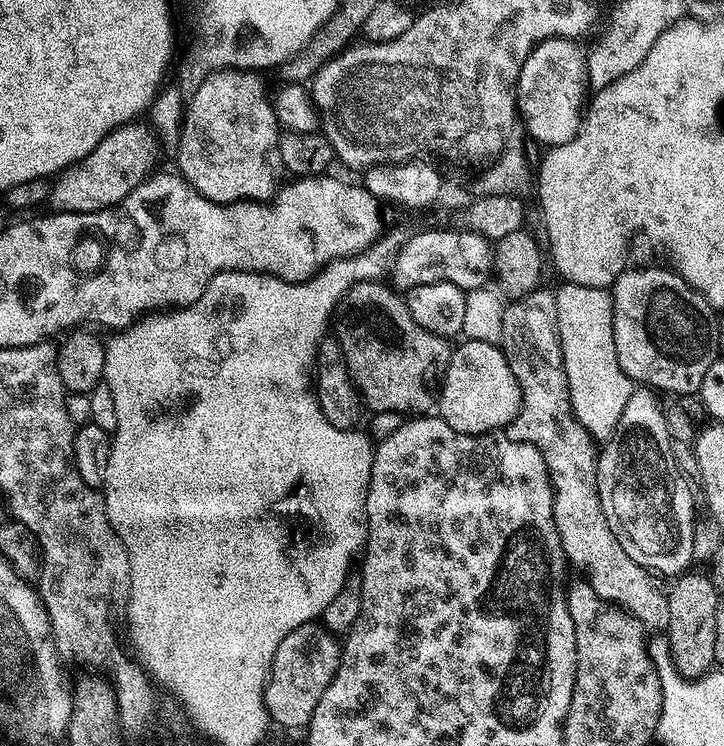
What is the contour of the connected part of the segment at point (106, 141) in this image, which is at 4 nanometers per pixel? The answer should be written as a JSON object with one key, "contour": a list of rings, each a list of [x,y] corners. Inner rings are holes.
{"contour":[[[144,122],[124,124],[102,138],[84,160],[65,168],[51,181],[47,203],[53,204],[51,207],[58,212],[100,212],[103,208],[115,208],[148,179],[156,158],[158,143],[151,127]]]}

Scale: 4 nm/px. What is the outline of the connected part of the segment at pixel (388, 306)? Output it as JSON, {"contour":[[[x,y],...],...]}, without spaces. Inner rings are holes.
{"contour":[[[364,280],[340,299],[334,313],[334,339],[342,350],[346,370],[350,370],[360,399],[367,407],[369,404],[376,412],[408,412],[404,414],[428,414],[437,407],[438,389],[450,362],[453,345],[445,337],[422,330],[422,326],[414,322],[414,314],[410,314],[407,299],[387,283]]]}

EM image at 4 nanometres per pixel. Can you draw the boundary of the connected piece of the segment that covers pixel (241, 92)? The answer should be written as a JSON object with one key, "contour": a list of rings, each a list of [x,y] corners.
{"contour":[[[225,68],[222,72],[212,72],[204,77],[204,81],[194,93],[194,98],[190,98],[182,112],[182,125],[180,126],[180,148],[174,159],[174,164],[178,169],[179,175],[188,185],[198,194],[202,194],[207,200],[213,200],[219,204],[236,204],[240,200],[259,200],[267,202],[276,195],[281,187],[282,165],[280,163],[280,137],[282,129],[276,120],[276,110],[273,101],[270,99],[270,92],[264,89],[264,80],[259,71],[241,70],[238,68]]]}

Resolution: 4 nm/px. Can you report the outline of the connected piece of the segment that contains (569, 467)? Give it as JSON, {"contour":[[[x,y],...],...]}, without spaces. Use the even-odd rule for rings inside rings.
{"contour":[[[544,286],[537,287],[535,292],[526,293],[521,300],[511,301],[505,307],[504,313],[508,316],[516,314],[516,316],[524,318],[524,326],[518,330],[510,328],[510,324],[508,324],[508,322],[512,322],[510,318],[502,318],[502,320],[506,320],[506,326],[502,326],[499,347],[501,351],[510,352],[512,356],[520,356],[520,366],[524,366],[524,368],[518,368],[522,372],[514,373],[514,370],[510,370],[514,374],[514,378],[517,379],[518,386],[521,387],[521,408],[518,410],[517,416],[507,424],[506,434],[514,442],[534,445],[544,459],[548,471],[548,482],[552,485],[552,520],[556,523],[560,544],[564,547],[565,561],[571,567],[573,564],[584,575],[581,577],[591,586],[594,594],[598,594],[598,598],[607,600],[608,603],[615,604],[617,608],[622,608],[630,613],[649,633],[667,633],[667,622],[669,621],[667,591],[656,585],[657,577],[653,573],[638,566],[638,562],[634,562],[634,558],[630,558],[630,554],[626,554],[626,550],[622,550],[622,546],[618,542],[618,538],[614,538],[614,530],[610,530],[610,522],[606,522],[606,514],[602,510],[598,482],[596,481],[598,444],[584,429],[582,422],[578,422],[570,402],[568,379],[564,369],[564,355],[560,349],[560,335],[556,329],[555,291],[547,292]],[[530,352],[540,354],[540,358],[536,360],[538,362],[536,372],[530,372],[532,368],[530,368],[530,364],[526,364],[526,362],[530,362],[530,360],[526,360],[526,356],[530,356]]]}

